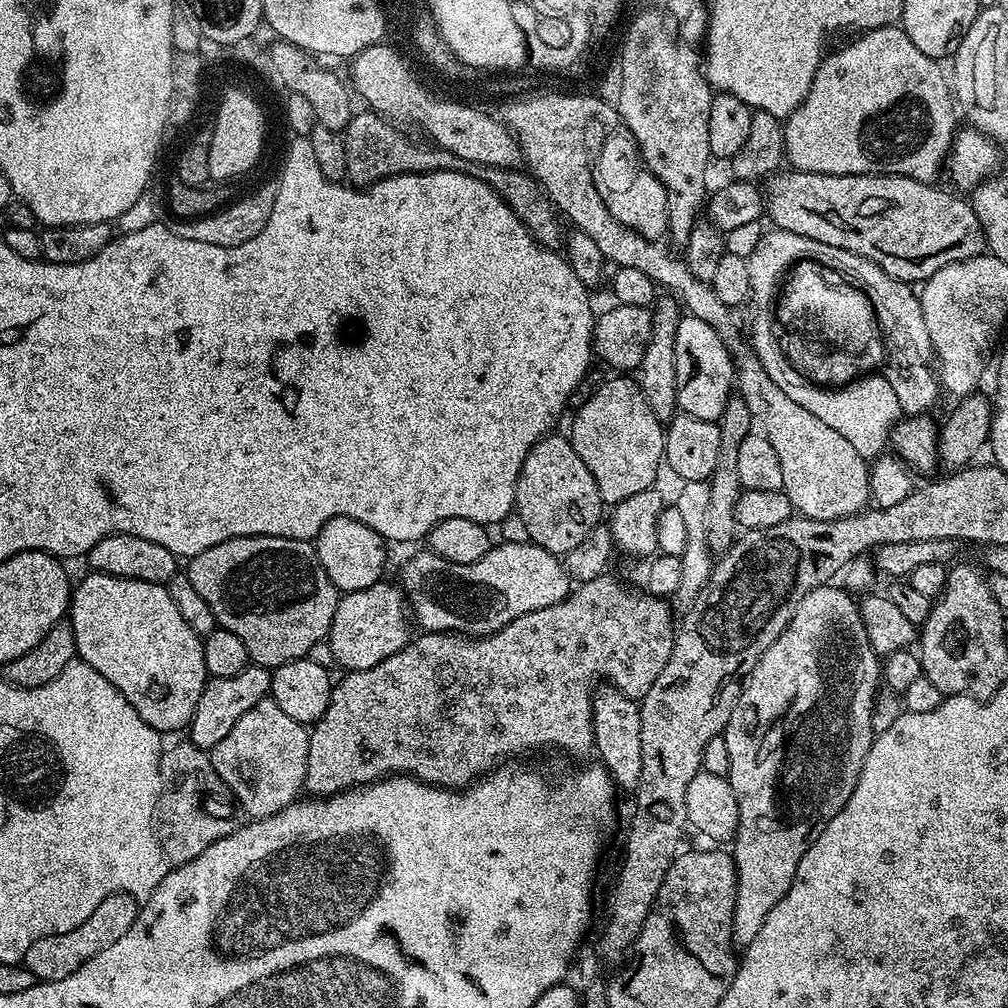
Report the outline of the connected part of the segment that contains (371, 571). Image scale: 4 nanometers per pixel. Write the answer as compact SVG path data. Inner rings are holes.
M345 516L330 518L330 522L322 526L314 543L322 570L326 570L330 582L334 582L334 586L341 593L366 590L366 586L381 583L386 541L383 536L370 530L370 526Z

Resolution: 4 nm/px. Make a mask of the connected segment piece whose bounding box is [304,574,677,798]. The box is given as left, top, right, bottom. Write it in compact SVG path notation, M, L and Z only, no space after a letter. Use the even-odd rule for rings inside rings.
M605 574L569 591L562 602L554 602L554 606L542 606L542 610L530 610L530 614L522 614L522 618L514 618L514 622L506 622L502 630L491 632L488 636L461 636L455 632L424 632L417 640L416 637L409 639L408 645L398 650L398 654L390 654L390 658L382 658L378 666L370 666L370 670L344 674L341 680L339 677L335 681L330 706L326 706L326 714L322 714L322 718L311 725L308 734L308 773L304 779L304 788L312 791L309 793L313 797L327 798L338 792L346 792L349 788L372 784L376 780L384 779L385 776L403 774L415 776L423 784L459 790L467 788L481 776L493 771L498 762L523 757L520 756L523 752L536 752L539 748L557 748L558 751L569 752L572 756L584 756L588 751L591 753L594 748L592 695L598 682L607 682L622 695L643 698L650 690L650 686L654 686L654 678L662 674L662 666L666 666L670 658L670 650L676 641L677 625L674 620L672 624L673 605L667 599L640 592L631 592L626 585L619 584L612 574Z

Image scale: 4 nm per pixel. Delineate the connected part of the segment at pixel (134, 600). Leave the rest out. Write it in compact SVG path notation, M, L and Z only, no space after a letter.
M89 571L87 575L80 585L77 583L73 587L70 601L70 623L74 630L77 657L94 666L110 686L118 689L122 698L138 710L142 722L149 724L155 732L183 733L191 724L198 698L202 698L204 685L210 679L204 661L202 637L186 626L165 585L107 576L104 572Z

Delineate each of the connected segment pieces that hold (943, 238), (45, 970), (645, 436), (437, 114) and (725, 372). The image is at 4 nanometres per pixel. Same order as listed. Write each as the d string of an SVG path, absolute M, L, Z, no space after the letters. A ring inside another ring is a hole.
M795 170L777 171L767 177L766 185L766 216L772 219L777 229L790 234L798 234L802 238L810 238L814 242L826 242L826 246L838 246L842 250L850 250L854 254L864 256L870 262L882 266L886 274L905 282L925 282L938 270L954 262L962 262L985 251L984 231L978 222L978 214L974 214L971 203L964 200L955 191L947 192L944 188L935 188L937 185L932 182L915 180L909 176L835 176L834 174L818 174L817 172L797 172Z
M128 892L110 894L110 898L103 900L98 910L94 910L94 914L82 922L82 926L74 926L74 930L66 930L66 934L50 934L46 938L38 938L38 942L26 950L22 963L37 981L66 978L74 974L78 966L90 962L94 954L102 954L106 946L114 946L114 942L118 942L118 938L122 938L122 934L134 926L134 918L138 918L139 913L140 904Z
M616 374L613 378L605 379L604 385L599 388L589 400L582 405L581 408L575 409L574 415L576 417L572 420L572 432L570 431L570 439L574 450L578 454L578 458L582 458L582 462L586 462L586 470L590 470L590 474L594 474L594 482L598 482L598 494L600 495L601 501L605 505L611 506L622 502L622 498L630 498L630 494L642 494L643 492L649 491L653 487L652 484L656 480L656 475L659 474L660 468L662 472L662 461L664 459L664 434L666 431L665 425L660 421L654 414L654 410L650 410L650 402L646 402L646 398L642 394L639 383L635 379L627 380L627 375Z
M388 42L371 44L357 56L351 57L352 80L350 88L357 97L365 100L367 107L377 116L397 125L413 124L429 136L435 147L454 154L464 160L465 165L481 164L499 168L520 168L524 164L524 155L516 136L503 120L483 112L480 108L471 108L468 104L459 104L456 100L439 100L414 73L408 64L388 45Z
M681 315L678 334L674 338L676 359L676 406L685 416L719 421L727 400L734 390L732 355L726 350L722 338L706 326L702 318Z

